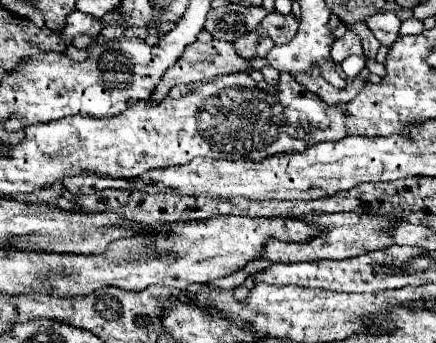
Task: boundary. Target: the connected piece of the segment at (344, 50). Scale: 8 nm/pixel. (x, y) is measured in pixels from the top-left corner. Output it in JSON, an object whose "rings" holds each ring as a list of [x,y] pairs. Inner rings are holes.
{"rings":[[[348,29],[340,39],[334,41],[332,49],[330,49],[330,55],[336,63],[342,63],[348,55],[362,55],[362,41],[360,37]]]}

